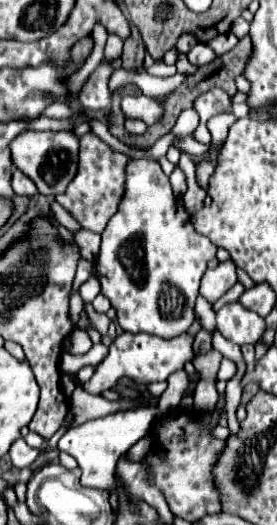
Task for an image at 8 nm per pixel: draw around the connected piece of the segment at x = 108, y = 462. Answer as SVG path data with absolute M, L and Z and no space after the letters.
M145 406L145 408L137 408L137 410L127 410L127 412L115 412L97 420L89 420L77 428L67 430L57 448L61 452L71 454L79 468L81 468L81 484L83 486L91 486L91 488L103 488L111 492L111 506L117 508L115 504L115 464L119 460L119 456L123 456L123 452L127 452L139 438L143 438L151 426L159 420L161 410L153 408L153 406Z

